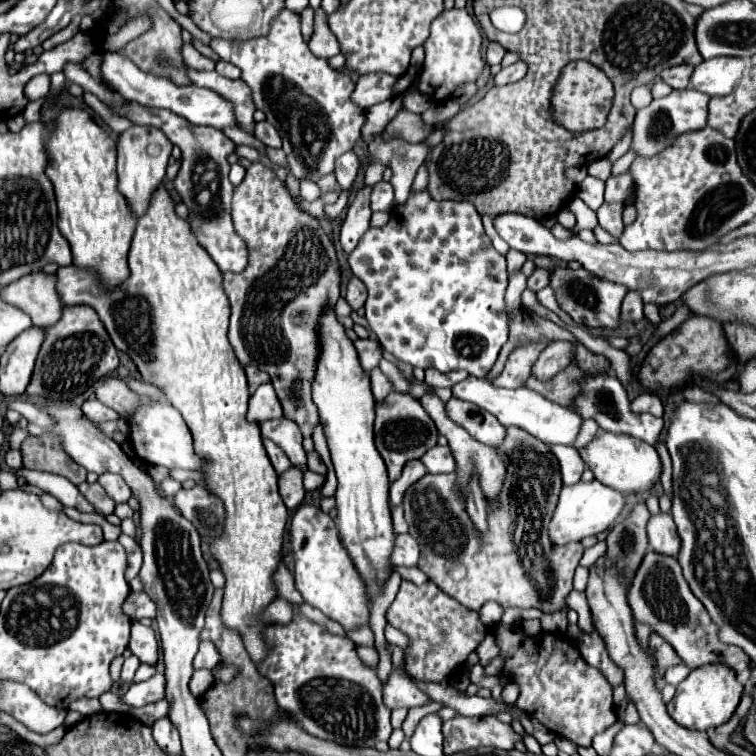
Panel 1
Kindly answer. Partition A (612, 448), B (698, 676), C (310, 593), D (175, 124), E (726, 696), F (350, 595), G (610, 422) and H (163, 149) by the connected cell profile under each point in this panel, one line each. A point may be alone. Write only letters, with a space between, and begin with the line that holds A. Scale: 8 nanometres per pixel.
A
B E
C F
D
G
H

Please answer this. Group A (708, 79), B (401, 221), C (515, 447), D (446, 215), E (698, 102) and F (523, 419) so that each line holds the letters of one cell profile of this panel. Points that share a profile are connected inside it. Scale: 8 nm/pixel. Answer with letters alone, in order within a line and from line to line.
A
B D
C
E
F

